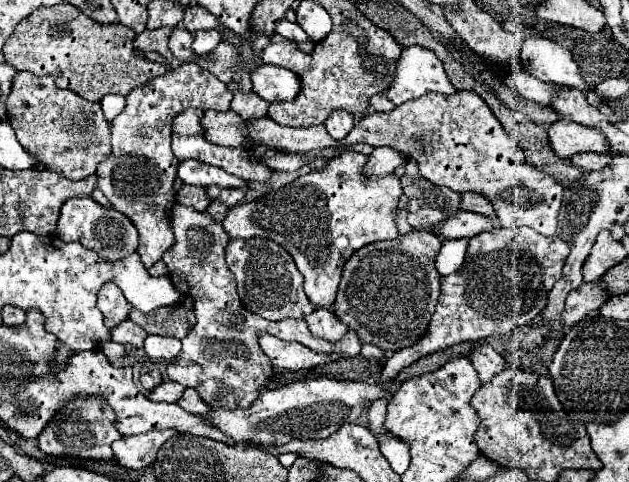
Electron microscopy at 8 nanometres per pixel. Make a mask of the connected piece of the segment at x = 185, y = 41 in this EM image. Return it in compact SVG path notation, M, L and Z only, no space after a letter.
M174 27L172 35L170 35L170 41L168 41L168 47L172 51L172 55L182 61L182 63L198 63L198 59L202 57L208 57L206 55L198 55L192 51L192 41L194 41L194 35L188 33L186 29L180 29L180 27Z

